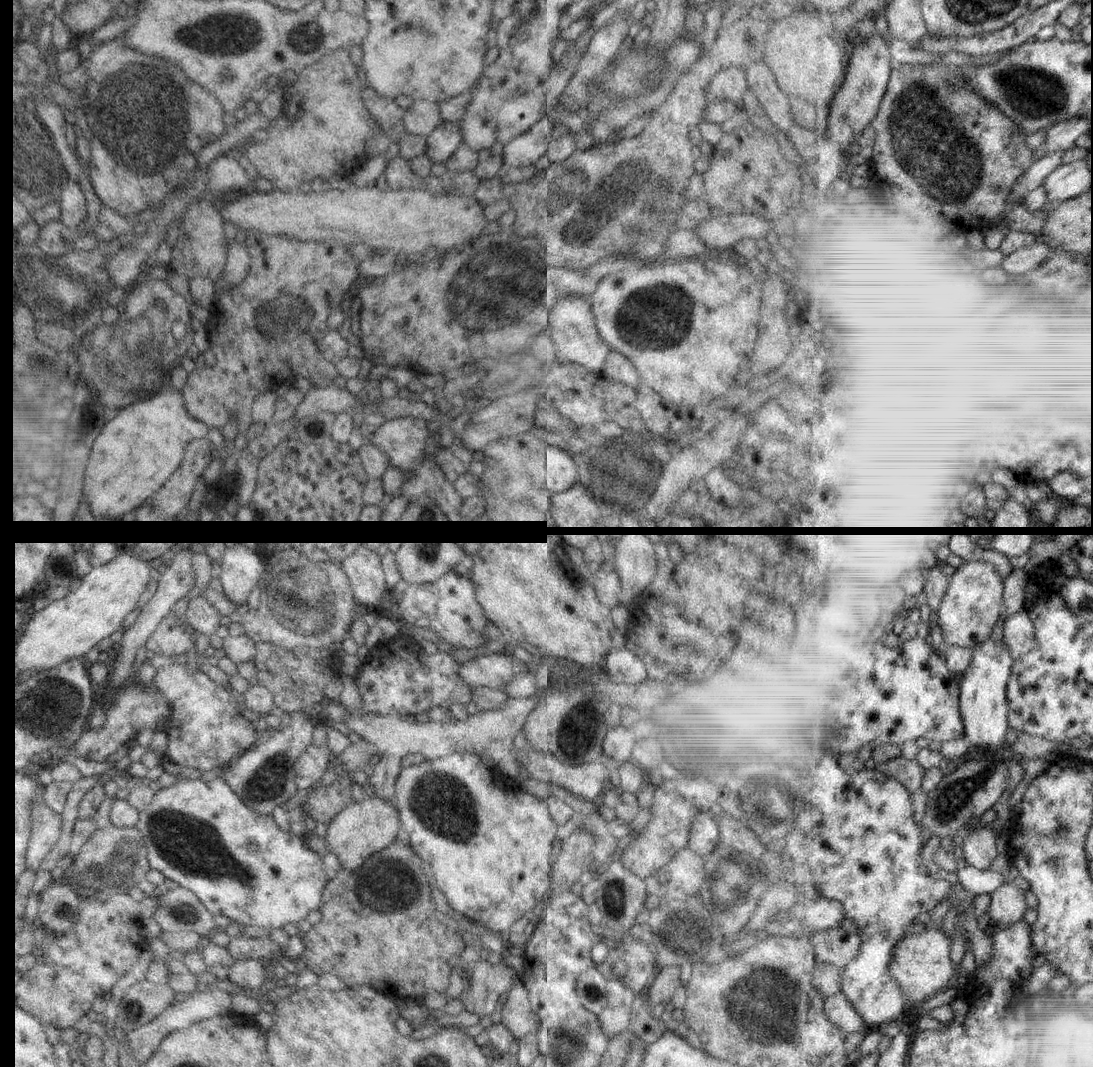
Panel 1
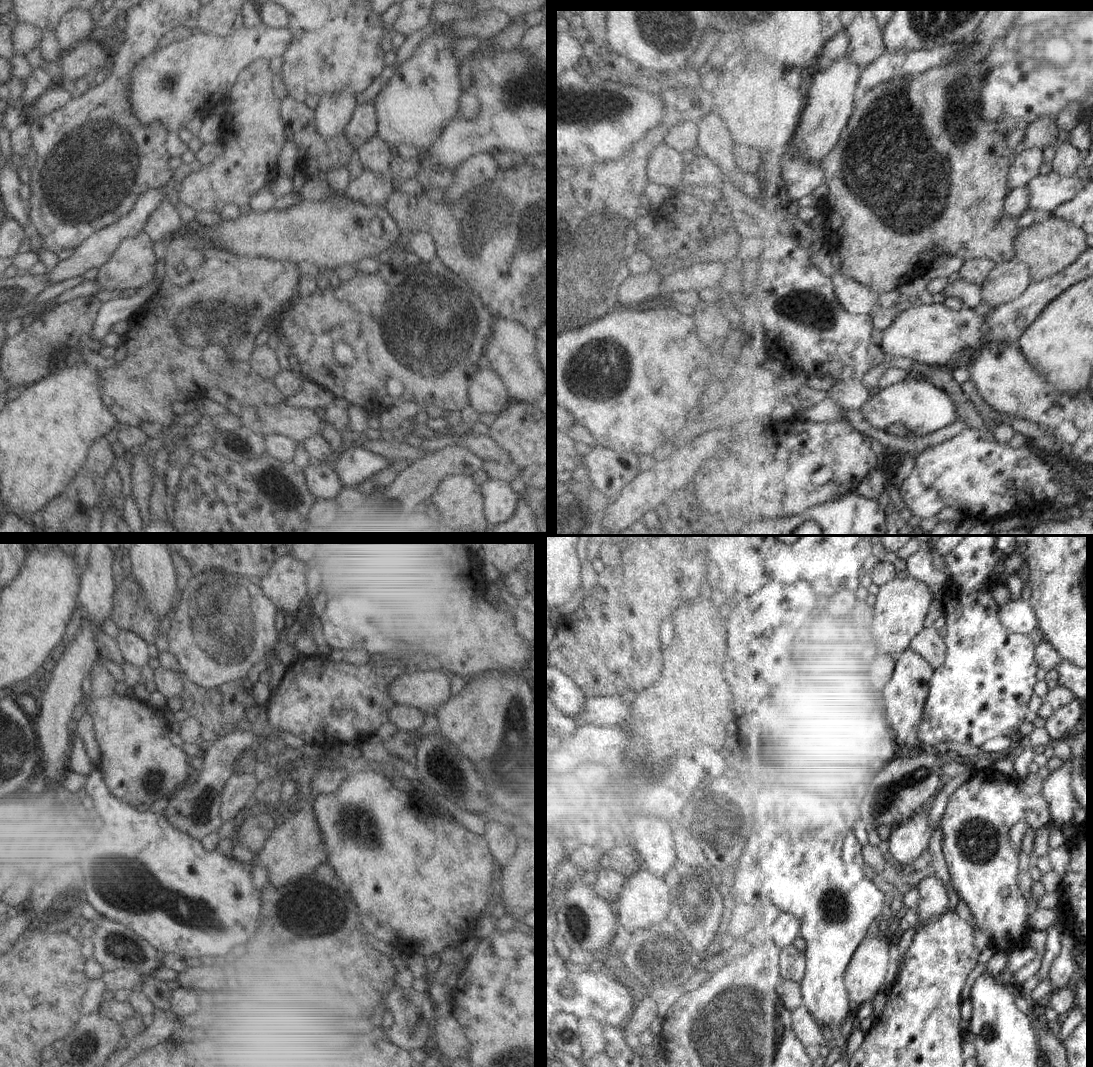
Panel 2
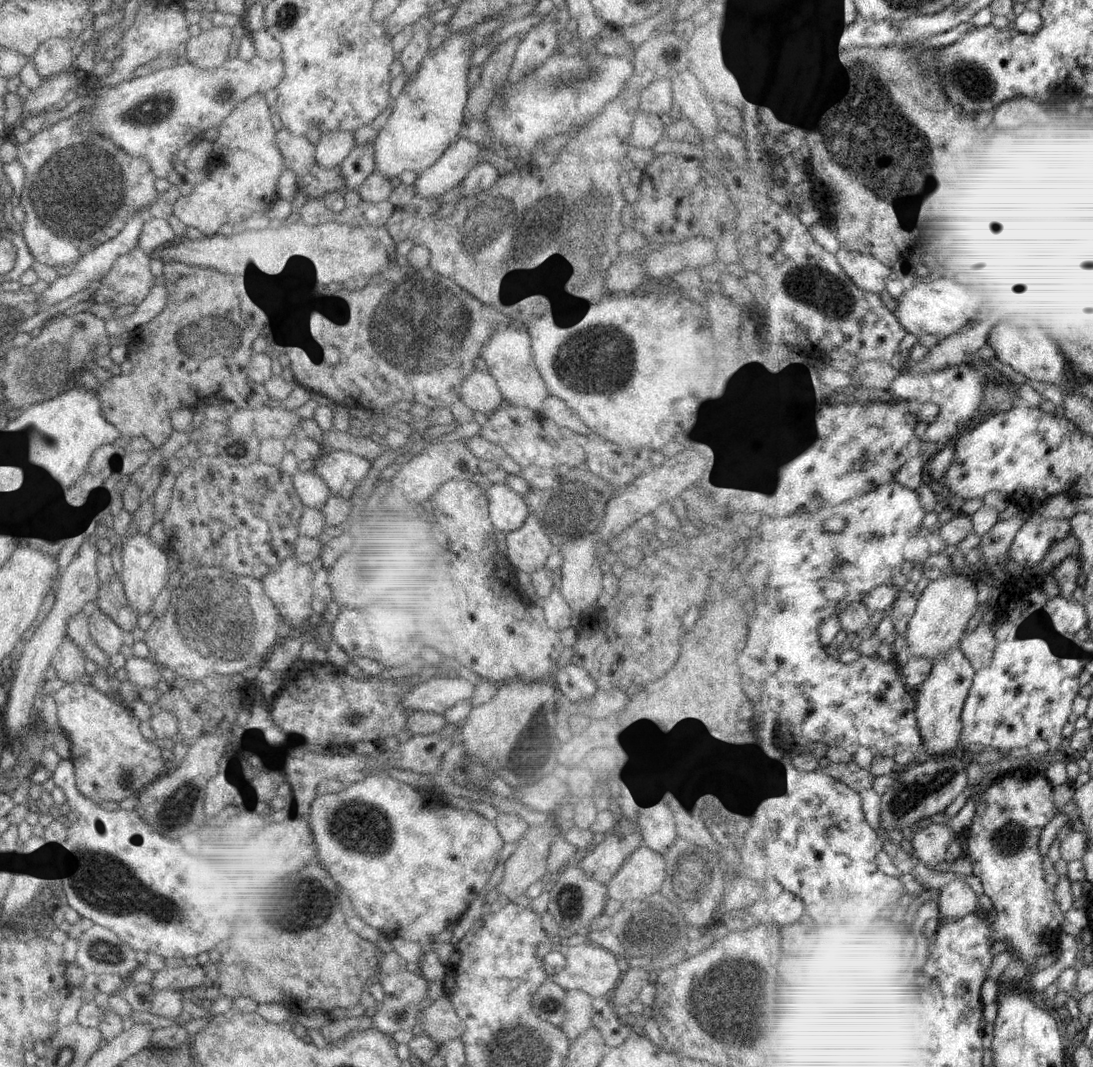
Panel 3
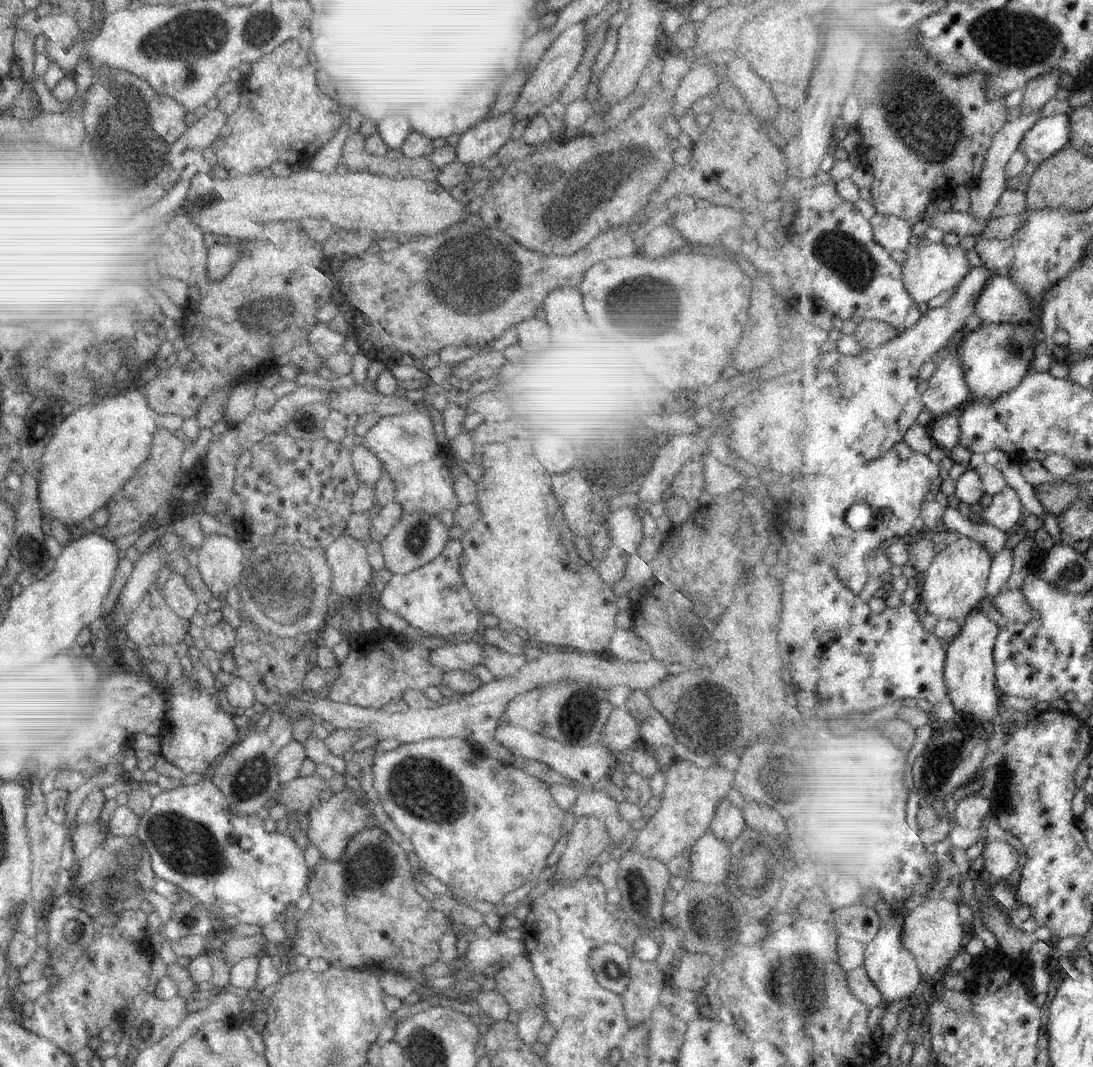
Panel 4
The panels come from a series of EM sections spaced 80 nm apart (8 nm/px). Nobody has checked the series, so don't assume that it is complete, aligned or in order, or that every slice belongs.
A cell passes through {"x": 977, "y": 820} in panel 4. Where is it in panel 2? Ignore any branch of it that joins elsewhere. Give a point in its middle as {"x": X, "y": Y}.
{"x": 906, "y": 844}

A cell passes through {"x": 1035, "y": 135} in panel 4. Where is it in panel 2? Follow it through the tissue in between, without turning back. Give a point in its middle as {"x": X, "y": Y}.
{"x": 1049, "y": 191}

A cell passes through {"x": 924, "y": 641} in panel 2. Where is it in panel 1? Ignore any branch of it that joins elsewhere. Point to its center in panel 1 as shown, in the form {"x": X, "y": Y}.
{"x": 1020, "y": 635}

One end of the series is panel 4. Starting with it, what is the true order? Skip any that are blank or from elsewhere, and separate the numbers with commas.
4, 1, 3, 2

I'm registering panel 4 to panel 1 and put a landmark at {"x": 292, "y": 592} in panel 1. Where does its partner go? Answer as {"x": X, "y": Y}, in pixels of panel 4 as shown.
{"x": 269, "y": 577}

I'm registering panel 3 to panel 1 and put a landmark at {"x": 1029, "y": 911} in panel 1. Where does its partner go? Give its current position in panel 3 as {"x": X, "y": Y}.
{"x": 979, "y": 909}

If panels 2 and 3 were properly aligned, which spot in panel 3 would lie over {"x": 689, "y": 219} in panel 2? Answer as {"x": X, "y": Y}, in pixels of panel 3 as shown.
{"x": 675, "y": 183}

